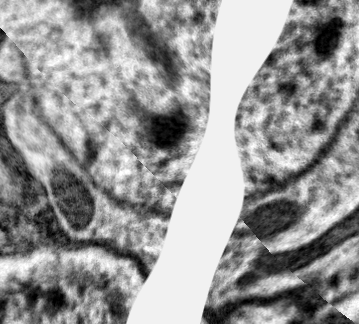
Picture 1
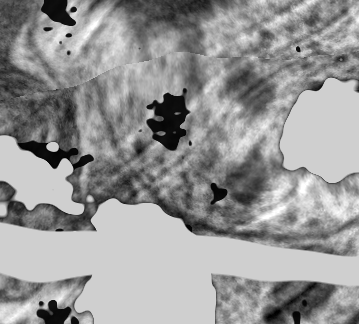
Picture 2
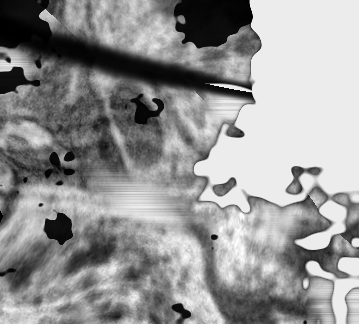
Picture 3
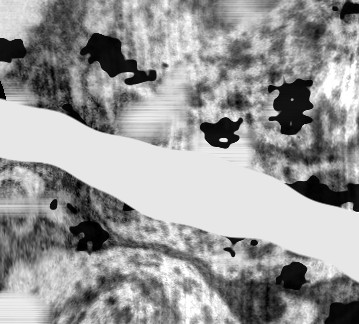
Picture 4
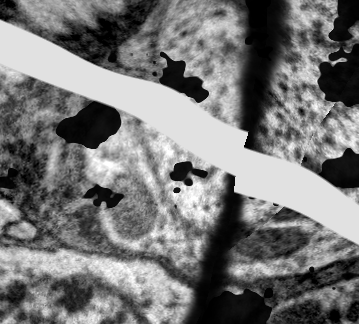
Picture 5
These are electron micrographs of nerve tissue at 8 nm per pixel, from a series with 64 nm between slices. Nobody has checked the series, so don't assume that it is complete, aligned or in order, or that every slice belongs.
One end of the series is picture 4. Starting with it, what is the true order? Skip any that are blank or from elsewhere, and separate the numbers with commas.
4, 3, 5, 1, 2

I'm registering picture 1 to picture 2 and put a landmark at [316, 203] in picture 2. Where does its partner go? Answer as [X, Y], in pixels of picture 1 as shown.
[266, 161]

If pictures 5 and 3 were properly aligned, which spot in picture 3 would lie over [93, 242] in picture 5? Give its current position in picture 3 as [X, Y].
[112, 170]

